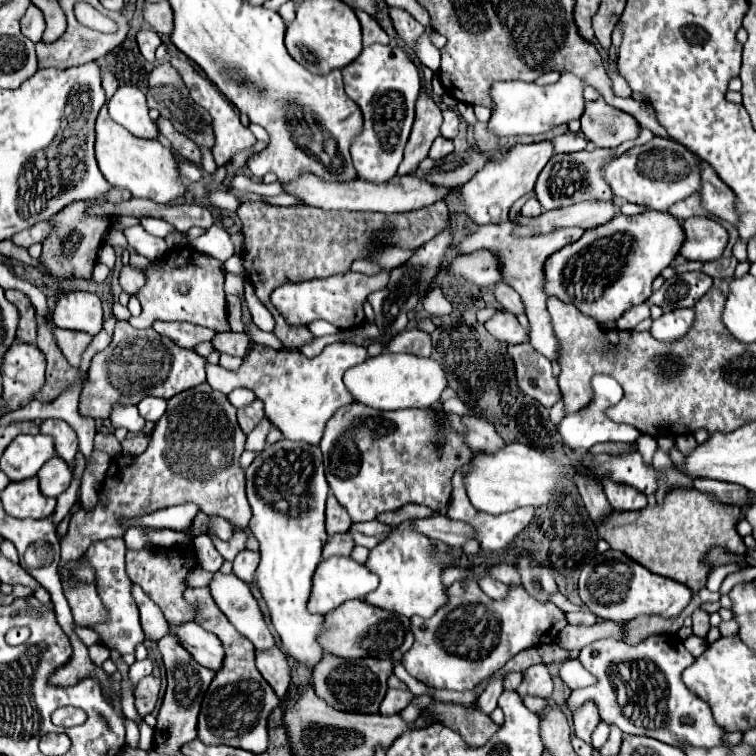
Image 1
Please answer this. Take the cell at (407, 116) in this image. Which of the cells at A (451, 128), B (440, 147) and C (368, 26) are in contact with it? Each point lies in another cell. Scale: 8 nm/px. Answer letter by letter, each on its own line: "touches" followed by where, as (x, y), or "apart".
A: apart
B: apart
C: touches (377, 42)

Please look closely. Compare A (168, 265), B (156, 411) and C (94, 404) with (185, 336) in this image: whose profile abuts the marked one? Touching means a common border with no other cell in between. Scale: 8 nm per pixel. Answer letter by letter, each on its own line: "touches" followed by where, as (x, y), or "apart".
A: touches (185, 321)
B: apart
C: touches (171, 339)

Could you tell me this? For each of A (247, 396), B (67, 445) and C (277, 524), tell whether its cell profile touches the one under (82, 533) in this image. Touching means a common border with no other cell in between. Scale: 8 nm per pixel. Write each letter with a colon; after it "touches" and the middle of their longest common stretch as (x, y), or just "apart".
A: touches (231, 402)
B: apart
C: touches (247, 499)

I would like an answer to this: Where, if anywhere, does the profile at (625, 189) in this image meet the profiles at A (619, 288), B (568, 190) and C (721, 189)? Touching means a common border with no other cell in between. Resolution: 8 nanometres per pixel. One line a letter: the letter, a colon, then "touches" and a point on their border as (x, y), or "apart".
A: touches (657, 210)
B: touches (605, 178)
C: touches (700, 175)

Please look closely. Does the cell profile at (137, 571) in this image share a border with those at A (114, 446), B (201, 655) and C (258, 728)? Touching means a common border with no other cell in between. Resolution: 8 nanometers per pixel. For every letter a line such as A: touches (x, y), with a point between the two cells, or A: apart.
A: apart
B: touches (182, 623)
C: touches (188, 603)

